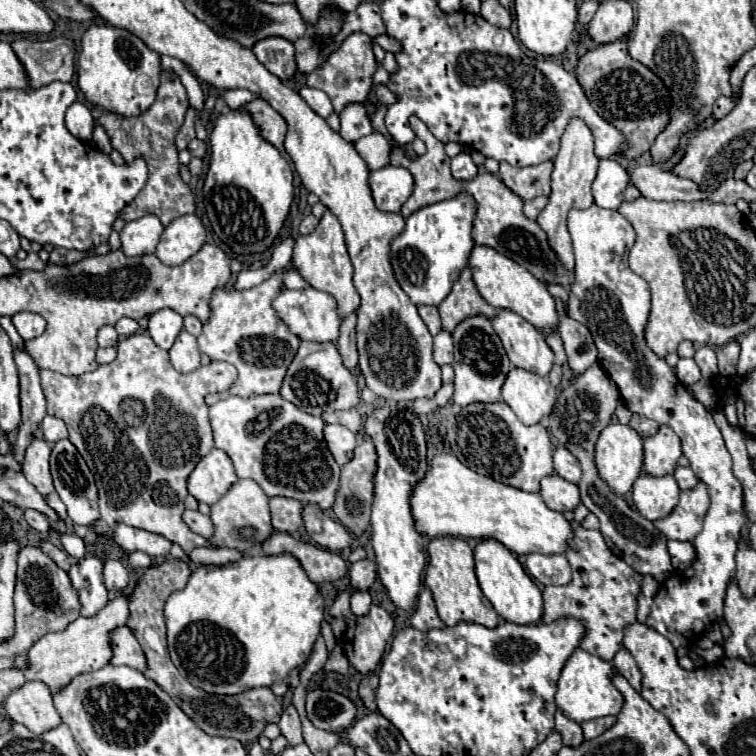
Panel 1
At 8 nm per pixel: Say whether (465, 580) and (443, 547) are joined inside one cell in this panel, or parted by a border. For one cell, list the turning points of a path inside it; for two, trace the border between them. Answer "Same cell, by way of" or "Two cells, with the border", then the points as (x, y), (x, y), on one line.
Same cell, by way of (459, 575), (452, 556)

